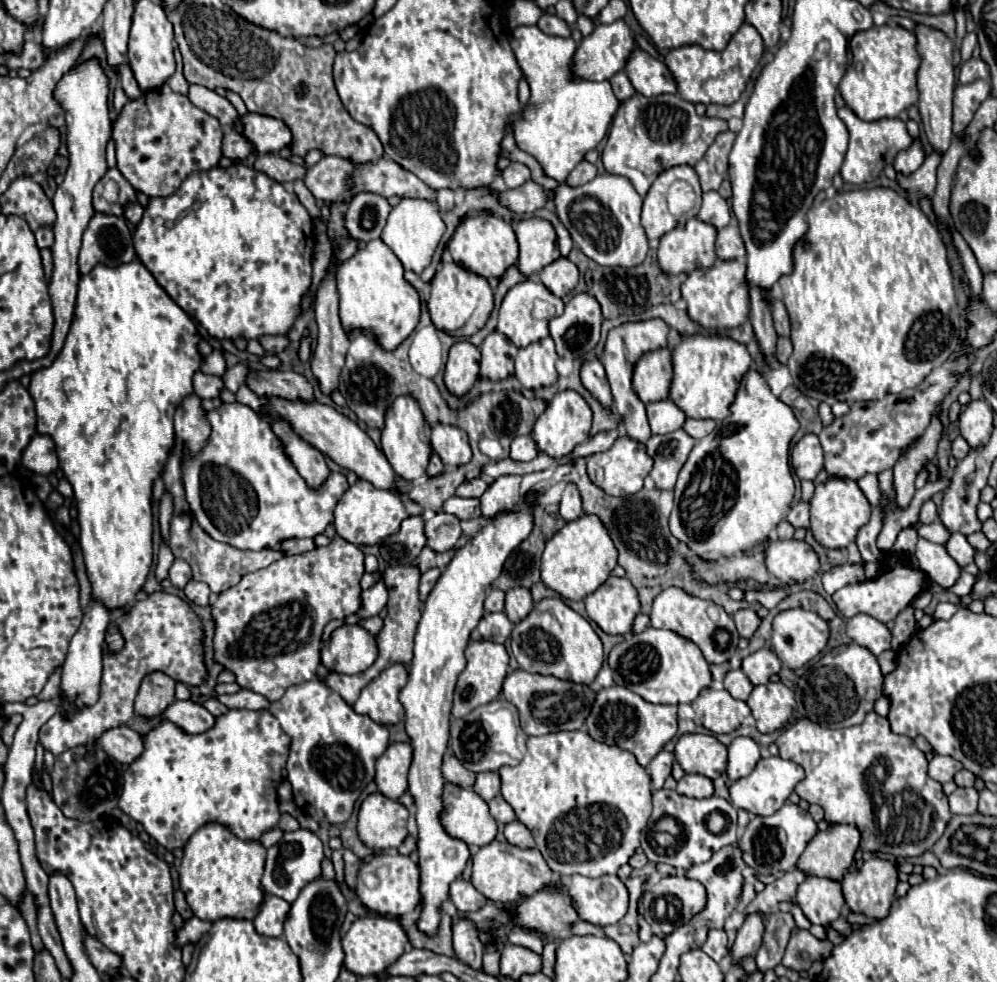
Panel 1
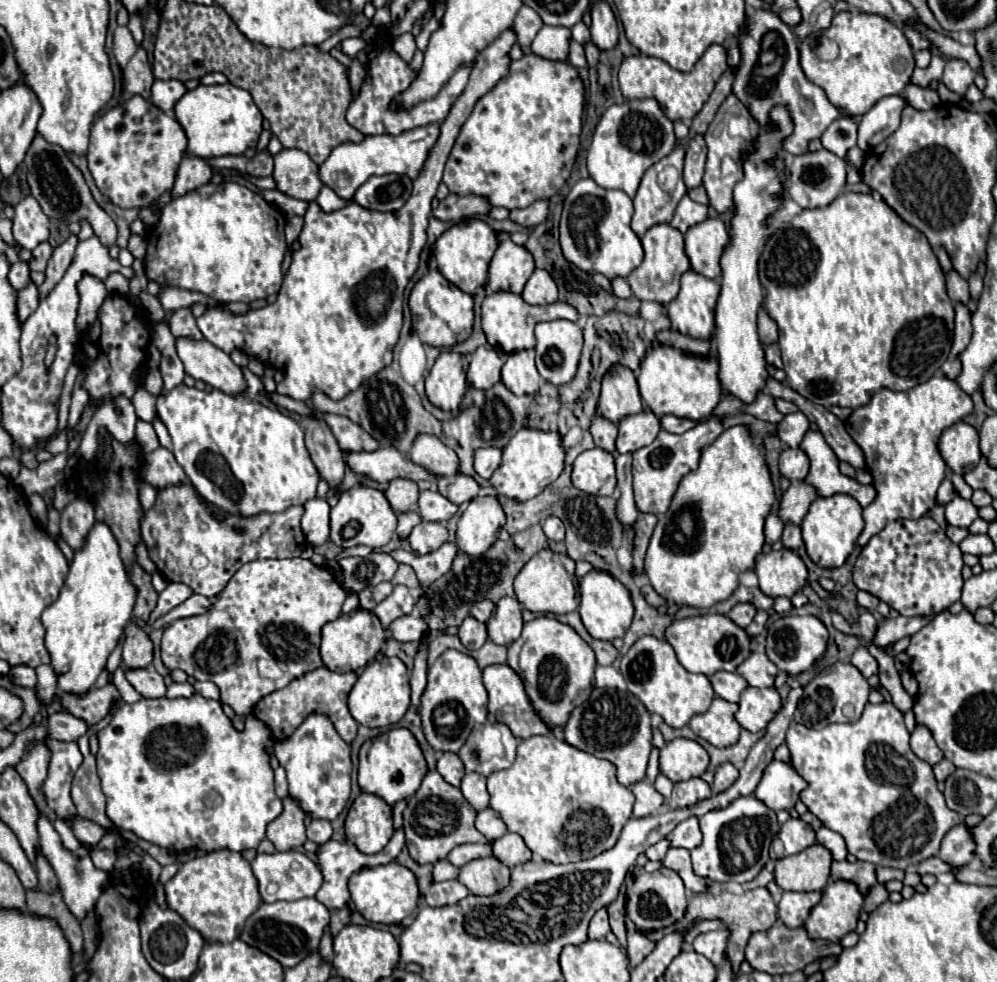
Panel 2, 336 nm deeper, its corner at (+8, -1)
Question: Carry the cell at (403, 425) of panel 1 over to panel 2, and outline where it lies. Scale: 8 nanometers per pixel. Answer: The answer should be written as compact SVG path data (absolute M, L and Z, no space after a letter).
M393 479L385 491L385 497L391 505L391 509L401 515L401 513L409 513L413 505L417 505L419 499L419 489L415 481L409 479Z

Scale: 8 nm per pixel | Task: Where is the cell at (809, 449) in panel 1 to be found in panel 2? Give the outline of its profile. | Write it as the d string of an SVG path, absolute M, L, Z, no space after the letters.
M785 447L779 455L779 471L789 481L801 481L809 471L809 457L801 449Z

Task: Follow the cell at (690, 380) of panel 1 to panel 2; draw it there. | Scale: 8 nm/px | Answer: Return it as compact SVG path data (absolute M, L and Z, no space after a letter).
M655 345L651 351L647 351L641 363L637 385L645 407L653 411L657 417L675 415L675 417L701 421L707 419L717 407L717 403L721 401L723 389L717 371L719 365L715 357L697 357L697 355L683 353L675 347Z

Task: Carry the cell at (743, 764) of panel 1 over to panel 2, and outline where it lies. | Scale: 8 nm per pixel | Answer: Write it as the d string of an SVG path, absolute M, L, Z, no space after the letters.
M723 763L717 771L715 771L715 783L713 783L713 793L721 793L725 789L729 789L735 779L739 777L739 771L731 765L731 763Z

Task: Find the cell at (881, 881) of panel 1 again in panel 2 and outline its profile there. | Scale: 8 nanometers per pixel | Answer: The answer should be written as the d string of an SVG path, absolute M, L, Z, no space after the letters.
M831 881L823 891L821 901L811 909L803 927L809 939L839 943L849 931L855 929L861 907L863 893L855 883Z

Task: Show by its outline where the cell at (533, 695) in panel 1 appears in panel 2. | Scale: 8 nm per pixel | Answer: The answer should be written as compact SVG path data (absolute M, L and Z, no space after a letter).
M491 665L483 669L483 685L487 689L489 695L489 713L497 717L499 723L507 725L511 729L511 733L515 737L533 737L533 735L549 735L549 727L545 727L545 723L539 719L539 715L535 713L535 709L529 703L529 697L523 689L523 681L519 679L519 675L509 667L509 665Z

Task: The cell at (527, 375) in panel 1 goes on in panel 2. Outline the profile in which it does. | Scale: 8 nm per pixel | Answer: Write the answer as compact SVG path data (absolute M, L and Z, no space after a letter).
M535 351L511 353L501 369L503 385L515 395L533 395L539 391L541 375L535 369Z

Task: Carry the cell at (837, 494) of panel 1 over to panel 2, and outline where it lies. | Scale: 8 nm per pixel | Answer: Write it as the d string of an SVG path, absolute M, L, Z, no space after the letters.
M843 493L831 495L831 497L817 497L811 503L811 507L801 523L801 531L803 531L807 555L811 557L811 561L817 567L823 567L823 569L841 567L845 563L845 559L849 557L849 553L853 551L859 533L863 531L861 505L851 495L843 495Z

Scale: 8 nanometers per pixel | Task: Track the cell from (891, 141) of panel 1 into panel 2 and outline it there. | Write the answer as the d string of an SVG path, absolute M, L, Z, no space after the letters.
M839 117L835 119L825 133L821 135L821 143L831 153L845 157L845 153L857 145L857 123L851 117Z

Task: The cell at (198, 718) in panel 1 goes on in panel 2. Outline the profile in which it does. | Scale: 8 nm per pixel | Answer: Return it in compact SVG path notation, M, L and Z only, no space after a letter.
M143 667L143 669L125 669L127 681L135 687L135 691L147 699L165 697L165 683L163 677L155 671L155 667Z

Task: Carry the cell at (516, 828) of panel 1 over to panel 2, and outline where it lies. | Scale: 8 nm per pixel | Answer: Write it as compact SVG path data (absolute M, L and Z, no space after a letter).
M507 833L507 835L503 835L503 837L499 837L499 839L493 841L493 855L503 865L507 865L509 869L513 869L519 863L527 863L531 859L529 847L515 833Z

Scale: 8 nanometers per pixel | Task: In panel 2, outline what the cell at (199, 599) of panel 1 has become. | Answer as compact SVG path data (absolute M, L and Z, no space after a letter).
M191 595L187 601L183 601L181 605L177 605L177 607L175 607L173 611L169 611L165 617L157 619L157 621L153 623L153 627L165 627L165 625L169 625L171 621L181 619L181 617L201 615L201 613L209 611L209 607L211 607L211 601L209 601L207 597L203 597L203 595Z

